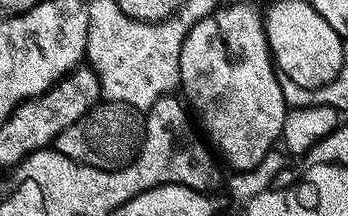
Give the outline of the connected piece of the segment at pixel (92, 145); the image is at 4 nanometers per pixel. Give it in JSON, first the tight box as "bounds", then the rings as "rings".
{"bounds":[52,101,148,171],"rings":[[[99,101],[80,121],[68,125],[54,138],[52,147],[64,157],[102,171],[119,171],[130,164],[142,149],[148,127],[139,108],[127,103]]]}

